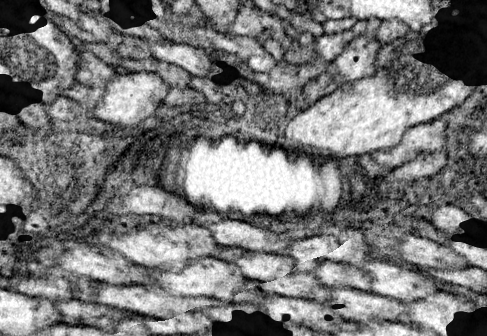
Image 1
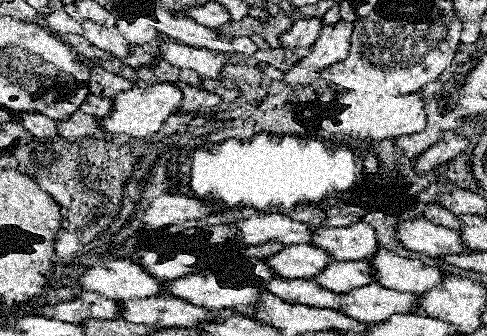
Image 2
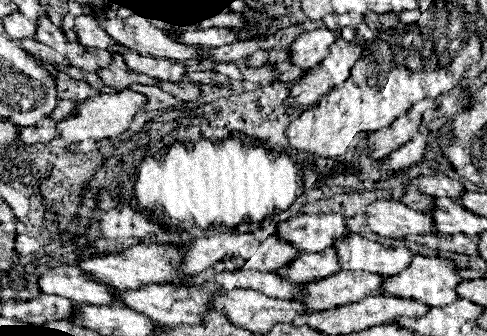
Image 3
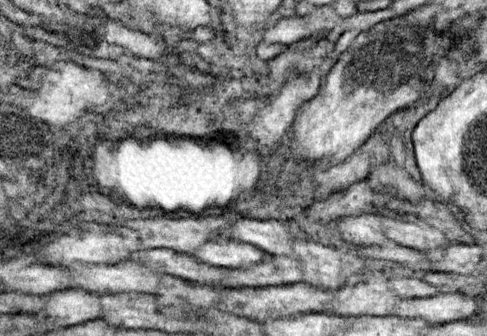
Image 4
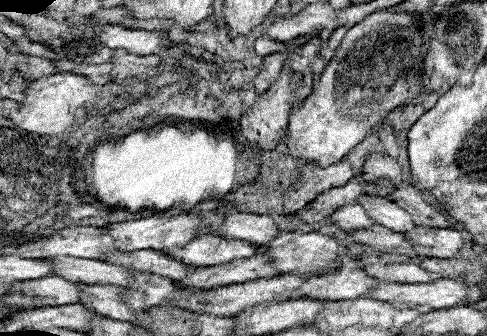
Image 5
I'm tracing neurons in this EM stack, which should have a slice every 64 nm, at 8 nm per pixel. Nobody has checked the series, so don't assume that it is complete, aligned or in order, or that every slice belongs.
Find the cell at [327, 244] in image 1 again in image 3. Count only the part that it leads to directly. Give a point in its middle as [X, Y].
[309, 234]

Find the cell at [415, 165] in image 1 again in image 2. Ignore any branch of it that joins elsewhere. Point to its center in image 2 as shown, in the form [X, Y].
[451, 145]

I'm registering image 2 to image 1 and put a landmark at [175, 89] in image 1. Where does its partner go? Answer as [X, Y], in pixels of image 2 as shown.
[197, 97]

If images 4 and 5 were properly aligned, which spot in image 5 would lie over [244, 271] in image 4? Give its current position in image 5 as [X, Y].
[234, 268]

